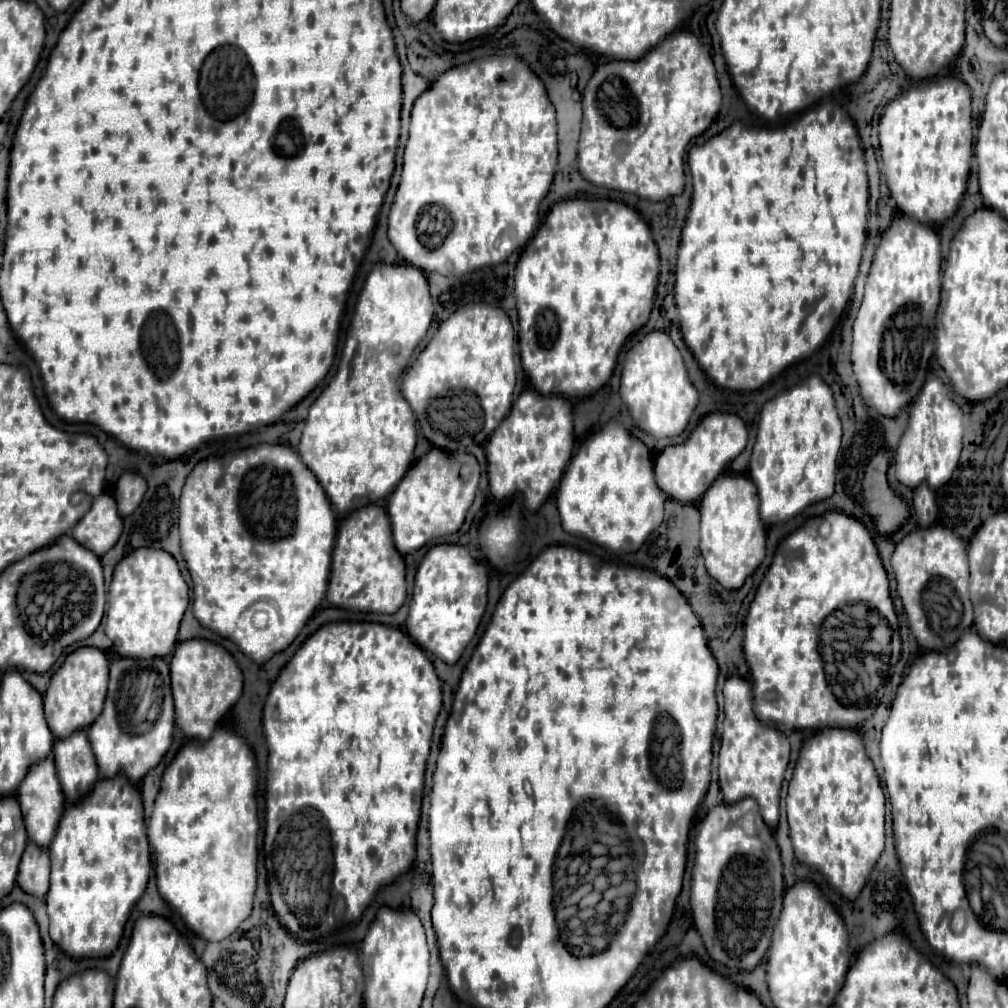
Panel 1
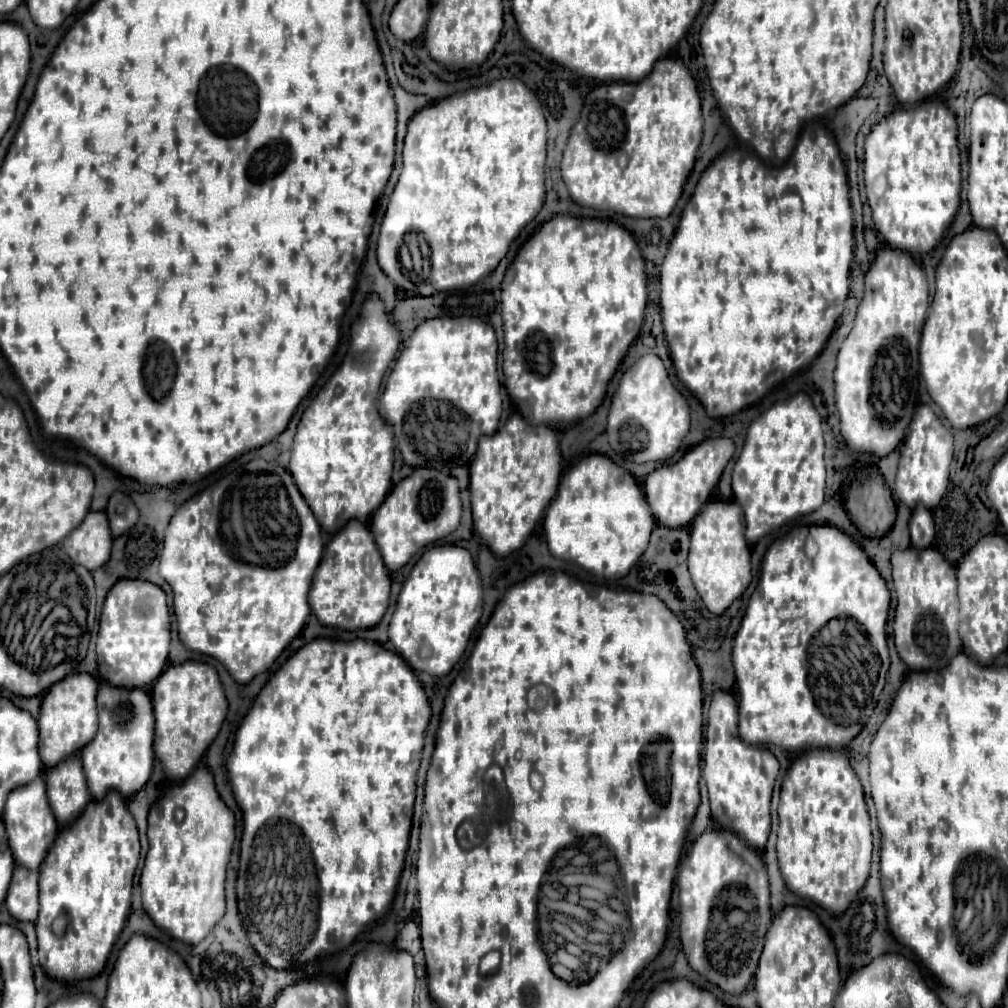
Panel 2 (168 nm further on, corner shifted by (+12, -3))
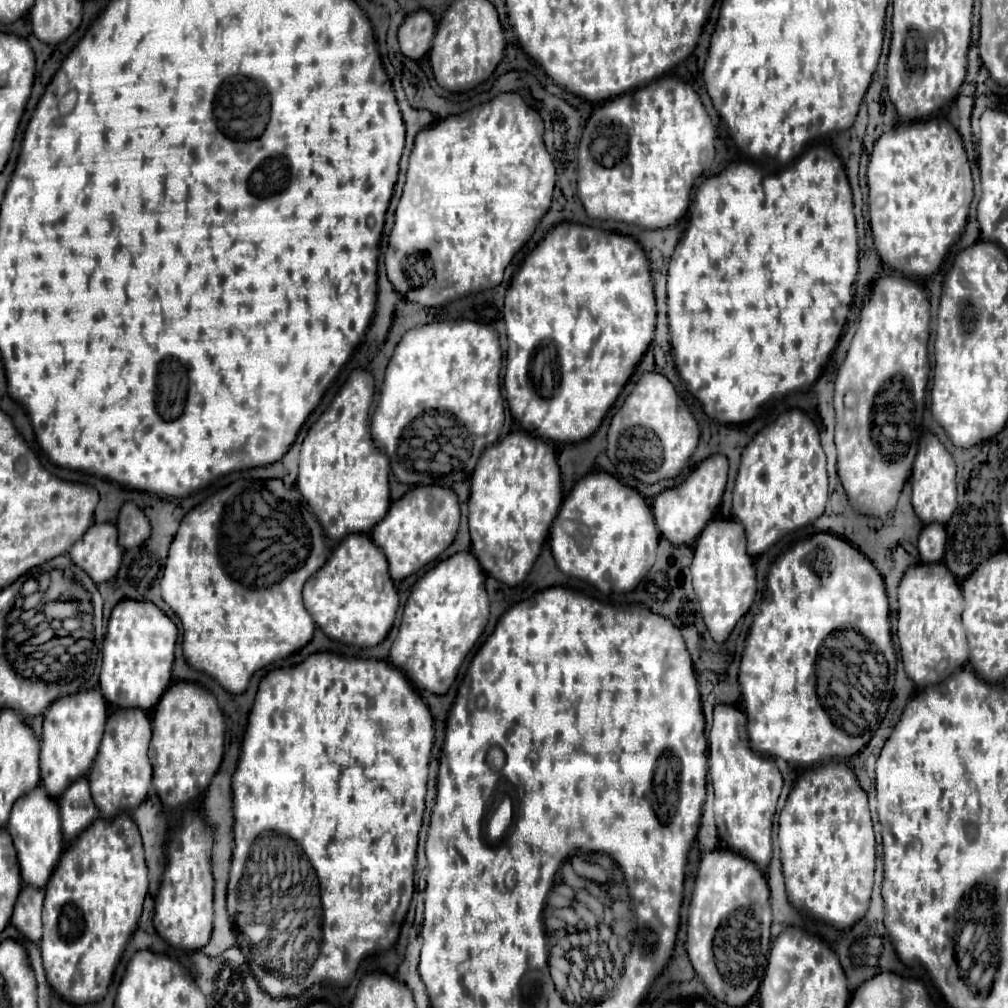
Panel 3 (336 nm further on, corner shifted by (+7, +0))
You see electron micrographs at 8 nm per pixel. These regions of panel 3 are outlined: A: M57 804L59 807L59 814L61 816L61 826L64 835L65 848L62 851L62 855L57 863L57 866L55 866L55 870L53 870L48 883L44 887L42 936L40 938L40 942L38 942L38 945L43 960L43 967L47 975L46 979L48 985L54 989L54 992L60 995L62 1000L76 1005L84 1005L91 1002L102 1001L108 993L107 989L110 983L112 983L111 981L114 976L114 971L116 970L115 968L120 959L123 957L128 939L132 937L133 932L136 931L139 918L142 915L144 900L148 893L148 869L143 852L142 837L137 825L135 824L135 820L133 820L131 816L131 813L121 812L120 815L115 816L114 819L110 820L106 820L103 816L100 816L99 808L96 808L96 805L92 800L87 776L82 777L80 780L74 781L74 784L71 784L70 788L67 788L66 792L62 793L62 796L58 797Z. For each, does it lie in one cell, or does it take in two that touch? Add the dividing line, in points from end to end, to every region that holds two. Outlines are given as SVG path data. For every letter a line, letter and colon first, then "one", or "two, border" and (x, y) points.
A: two, border (100, 816), (82, 831), (65, 845)

